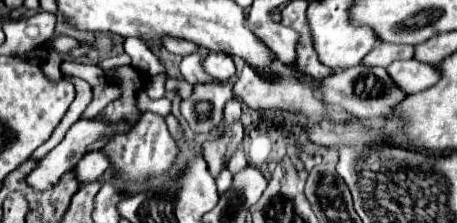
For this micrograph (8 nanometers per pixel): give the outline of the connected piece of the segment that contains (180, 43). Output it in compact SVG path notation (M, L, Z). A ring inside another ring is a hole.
M165 37L163 45L165 45L167 51L171 51L171 53L175 53L175 55L181 55L181 57L187 57L187 55L199 51L197 45L189 43L189 41L183 41L183 39L173 39L173 37Z

